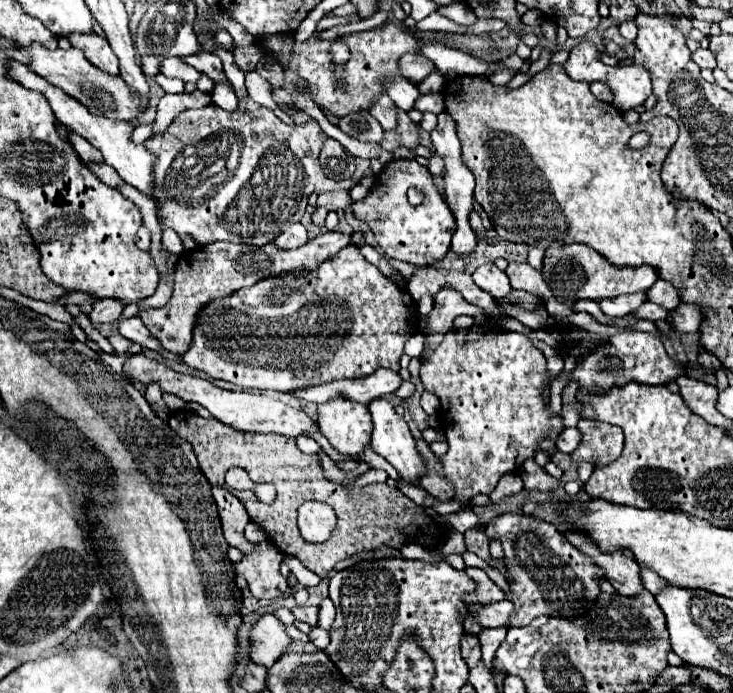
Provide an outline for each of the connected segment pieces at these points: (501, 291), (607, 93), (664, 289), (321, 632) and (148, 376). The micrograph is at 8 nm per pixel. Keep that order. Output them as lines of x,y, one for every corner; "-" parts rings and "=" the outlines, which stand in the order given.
485,263
485,265
477,267
477,269
473,271
473,281
475,281
481,289
489,291
495,299
507,297
507,295
513,291
511,285
509,285
507,275
505,275
501,269
497,269
495,263
=
593,82
590,84
591,92
599,99
605,103
612,103
613,102
613,93
611,89
609,89
608,85
601,82
=
657,279
657,283
651,289
647,289
647,299
657,305
663,305
665,309
675,309
681,303
679,289
665,279
=
313,627
311,633
309,633
309,639
311,643
315,643
319,649
325,649
329,645
329,633
321,627
=
145,353
133,355
125,365
125,373
129,373
133,379
139,379
143,383
159,381
163,391
175,393
183,401
195,401
195,403
203,405
215,419
219,419
221,423
225,423
225,425
229,425
237,431
281,433
281,435
289,435
289,437
299,437
299,435
305,435
307,431
311,431
315,427
315,421
311,421
311,417
301,409
293,409
293,407
289,407
281,401
275,401
275,399
267,397
267,395
247,393
247,391
227,391
227,389
215,387
207,379
187,375
187,373
177,373
171,367
165,367
163,363
157,363
155,359
147,357

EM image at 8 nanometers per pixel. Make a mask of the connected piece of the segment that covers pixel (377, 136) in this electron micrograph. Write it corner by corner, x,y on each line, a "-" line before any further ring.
357,111
349,113
345,117
339,117
339,129
359,141
381,141
383,139
383,127
369,111

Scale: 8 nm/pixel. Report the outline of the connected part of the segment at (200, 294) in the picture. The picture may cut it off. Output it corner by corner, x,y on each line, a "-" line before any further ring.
327,231
307,245
293,249
293,251
277,251
277,247
263,245
263,247
253,247
253,245
237,245
237,243
209,243
201,247
201,251
187,251
181,253
177,271
175,271
175,291
173,297
165,307
159,309
145,309
141,313
141,321
145,327
151,331
151,335
161,343
165,351
171,351
175,355
185,355
191,347
193,341
193,325
199,315
199,311
215,301
215,299
225,299
231,297
235,291
255,285
257,281
265,277
277,277
285,273
311,273
315,271
325,259
333,257
341,247
349,245
351,237
337,233
337,231

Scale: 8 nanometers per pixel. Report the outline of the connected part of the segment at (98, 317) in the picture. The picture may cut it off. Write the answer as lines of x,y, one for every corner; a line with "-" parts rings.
115,297
97,299
93,303
93,311
91,311
89,319
97,321
97,323
115,323
121,317
123,309
125,309
125,305

